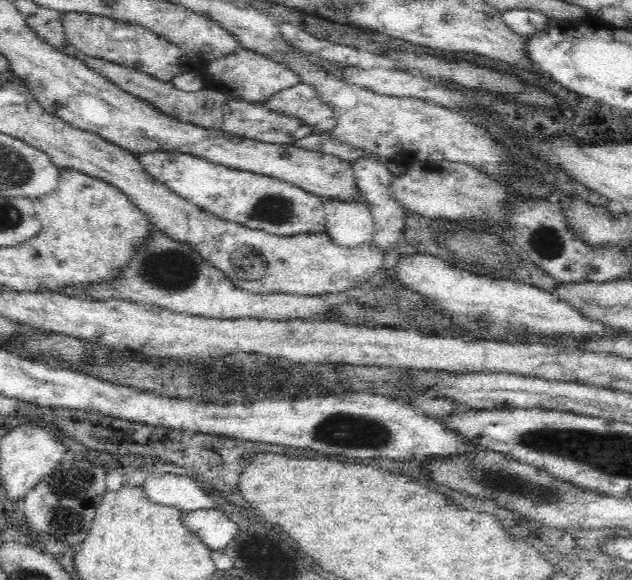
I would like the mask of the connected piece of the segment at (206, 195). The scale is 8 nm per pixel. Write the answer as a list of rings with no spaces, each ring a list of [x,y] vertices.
[[[152,151],[138,154],[137,158],[156,181],[221,219],[271,235],[293,236],[325,230],[325,201],[303,188],[252,171],[225,167],[192,153]]]

